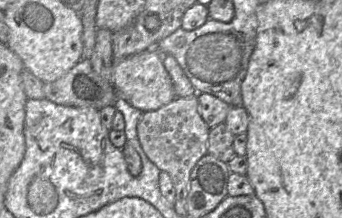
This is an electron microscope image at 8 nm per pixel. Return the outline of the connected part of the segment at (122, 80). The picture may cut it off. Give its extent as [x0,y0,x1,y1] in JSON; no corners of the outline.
[111,49,176,112]

